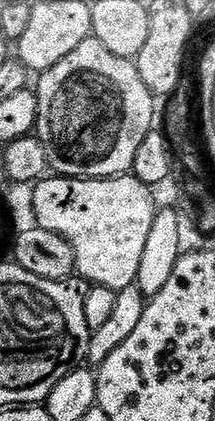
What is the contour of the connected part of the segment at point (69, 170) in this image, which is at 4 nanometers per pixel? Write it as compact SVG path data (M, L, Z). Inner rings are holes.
M94 37L84 41L81 45L77 45L77 49L73 49L73 53L69 53L69 57L65 57L65 61L57 61L57 65L53 65L53 69L42 72L38 76L39 87L34 88L35 96L39 102L39 116L37 117L37 125L35 131L37 137L47 147L47 166L56 176L66 177L69 179L112 179L114 175L125 175L131 171L133 161L137 157L137 149L141 145L141 141L145 141L145 137L153 130L157 123L157 111L155 115L156 96L145 85L145 81L141 81L141 73L137 73L134 62L125 57L117 57L117 53L109 53L109 49L105 49L105 45L101 45L101 41Z

